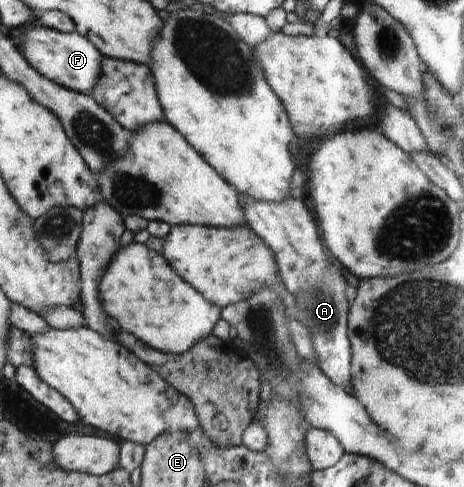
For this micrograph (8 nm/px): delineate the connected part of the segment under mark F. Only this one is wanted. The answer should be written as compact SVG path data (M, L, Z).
M42 25L21 26L21 38L17 49L25 60L46 79L68 89L89 94L95 89L102 74L102 55L98 48L78 32L64 33Z

